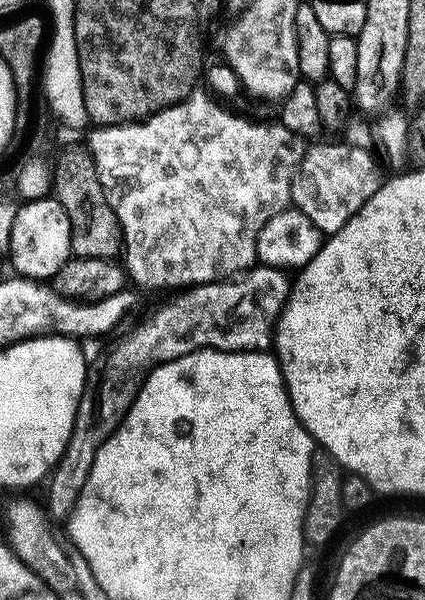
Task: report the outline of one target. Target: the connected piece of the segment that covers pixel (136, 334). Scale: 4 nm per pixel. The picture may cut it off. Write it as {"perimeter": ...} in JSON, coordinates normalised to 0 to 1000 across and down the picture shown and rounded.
{"perimeter":[[[595,443],[553,463],[529,465],[525,470],[466,473],[431,485],[416,500],[376,515],[341,538],[334,537],[311,550],[254,572],[245,585],[226,597],[219,610],[200,622],[200,643],[188,660],[184,683],[176,690],[176,707],[158,737],[151,760],[132,773],[113,797],[113,843],[111,855],[141,870],[158,868],[184,823],[191,822],[202,798],[209,797],[212,778],[235,748],[235,740],[282,707],[294,688],[313,670],[329,642],[329,632],[346,617],[372,607],[388,607],[416,600],[449,587],[466,587],[475,580],[499,580],[508,587],[624,587],[642,578],[649,537],[656,533],[678,493],[687,487],[689,468],[680,455],[666,447],[633,447],[628,443]]]}

